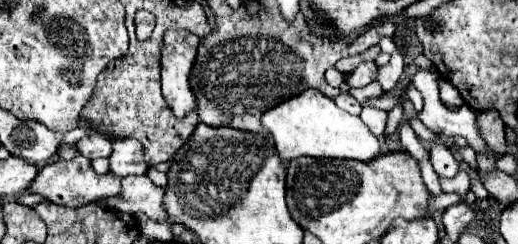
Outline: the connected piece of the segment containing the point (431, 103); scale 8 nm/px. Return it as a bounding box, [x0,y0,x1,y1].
[412,70,486,154]

